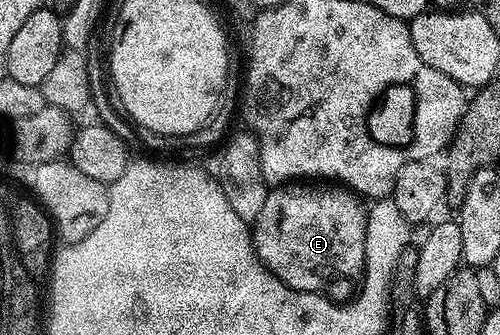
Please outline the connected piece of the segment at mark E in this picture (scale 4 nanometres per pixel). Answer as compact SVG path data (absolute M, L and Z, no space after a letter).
M285 183L269 192L262 211L258 211L258 219L251 226L252 247L260 256L260 262L278 279L282 279L289 290L298 293L310 293L323 290L323 285L332 285L339 277L359 278L364 271L364 256L366 255L366 231L368 230L368 211L365 202L347 187L336 183Z

